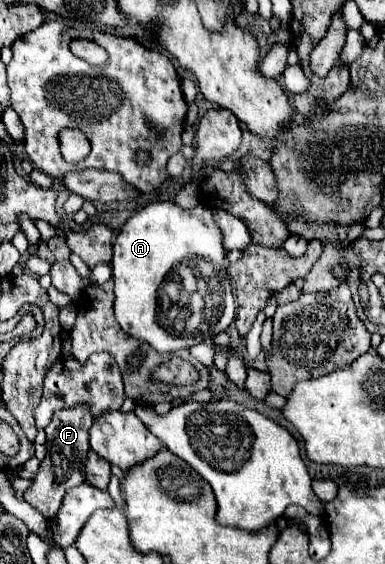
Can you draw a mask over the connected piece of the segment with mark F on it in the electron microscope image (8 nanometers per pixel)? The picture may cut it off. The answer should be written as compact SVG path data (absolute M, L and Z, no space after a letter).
M77 405L71 409L59 409L53 413L51 423L45 427L47 433L47 455L37 471L37 475L33 477L33 483L29 485L29 489L25 491L25 501L37 509L41 509L41 513L47 519L53 519L53 515L57 513L63 495L67 493L67 489L73 489L77 485L81 485L85 481L83 475L83 459L89 451L89 427L93 425L93 415L91 409L85 405Z

